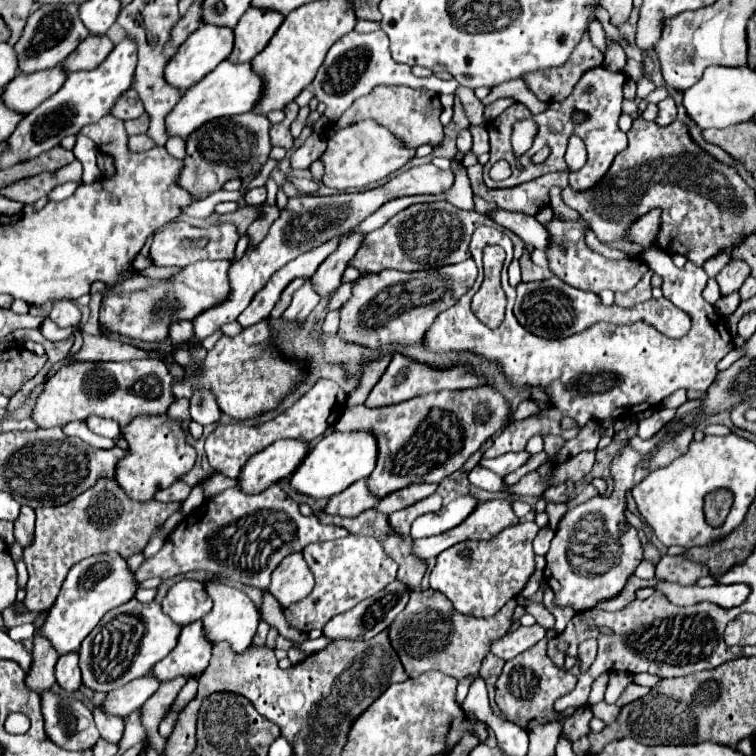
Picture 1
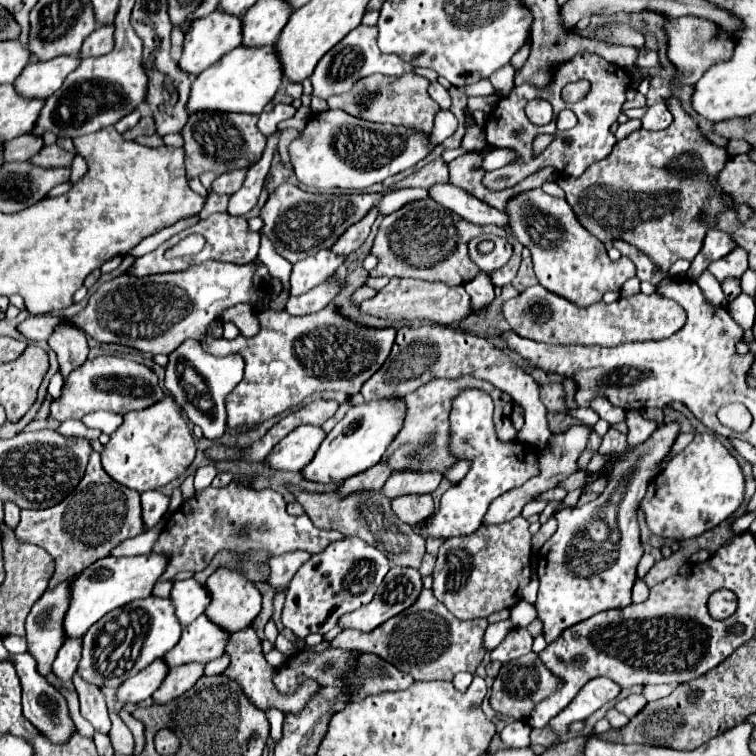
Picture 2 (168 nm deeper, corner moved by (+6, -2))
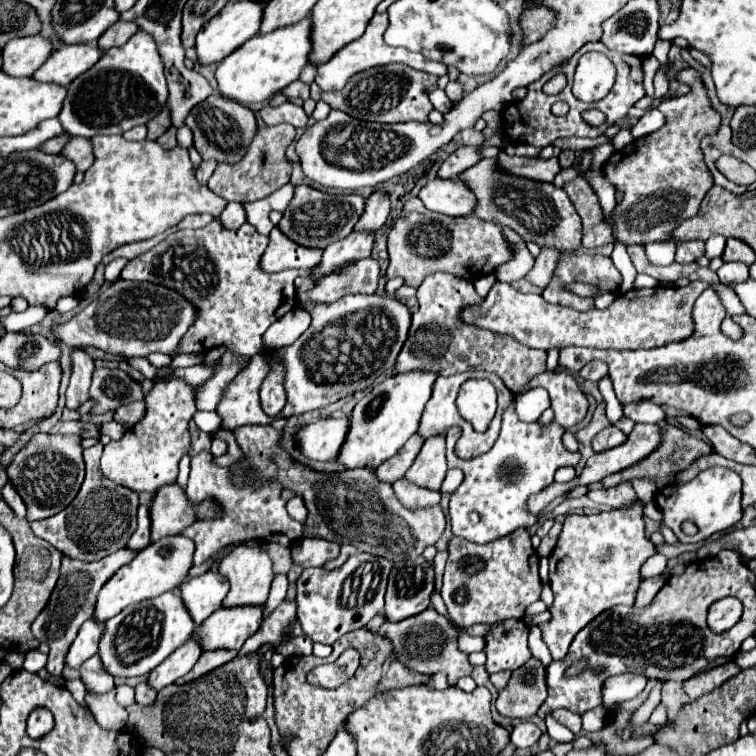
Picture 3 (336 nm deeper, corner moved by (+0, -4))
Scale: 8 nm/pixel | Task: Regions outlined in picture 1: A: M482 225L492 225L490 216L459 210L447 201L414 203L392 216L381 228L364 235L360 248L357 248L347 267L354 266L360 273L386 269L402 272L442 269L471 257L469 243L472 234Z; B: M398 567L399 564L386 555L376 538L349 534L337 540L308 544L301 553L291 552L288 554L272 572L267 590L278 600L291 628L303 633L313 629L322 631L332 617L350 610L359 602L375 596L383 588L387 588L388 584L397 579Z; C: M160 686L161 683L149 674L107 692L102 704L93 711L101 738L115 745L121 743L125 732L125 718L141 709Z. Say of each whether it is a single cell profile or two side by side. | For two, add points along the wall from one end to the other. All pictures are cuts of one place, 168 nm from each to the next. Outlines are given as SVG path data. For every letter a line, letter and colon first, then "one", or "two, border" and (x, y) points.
A: one
B: two, border (301, 552), (314, 578), (314, 584), (304, 597), (283, 609)
C: two, border (99, 706), (102, 710), (124, 719)

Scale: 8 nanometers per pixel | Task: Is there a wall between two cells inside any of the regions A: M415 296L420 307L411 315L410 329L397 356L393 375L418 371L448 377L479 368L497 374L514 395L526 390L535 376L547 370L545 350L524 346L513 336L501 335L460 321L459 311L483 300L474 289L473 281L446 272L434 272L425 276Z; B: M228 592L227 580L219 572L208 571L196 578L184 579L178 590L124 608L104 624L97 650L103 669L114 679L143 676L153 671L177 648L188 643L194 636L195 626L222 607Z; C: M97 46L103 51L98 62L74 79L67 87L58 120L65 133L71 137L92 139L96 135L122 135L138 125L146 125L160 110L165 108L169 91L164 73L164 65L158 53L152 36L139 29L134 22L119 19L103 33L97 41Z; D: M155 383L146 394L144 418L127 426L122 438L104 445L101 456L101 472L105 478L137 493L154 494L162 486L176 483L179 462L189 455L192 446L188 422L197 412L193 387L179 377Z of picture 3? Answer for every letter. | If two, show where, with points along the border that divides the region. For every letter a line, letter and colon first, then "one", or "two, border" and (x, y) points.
A: one
B: two, border (178, 590), (177, 592), (183, 606), (195, 625)
C: two, border (139, 29), (122, 45), (103, 51)
D: one

